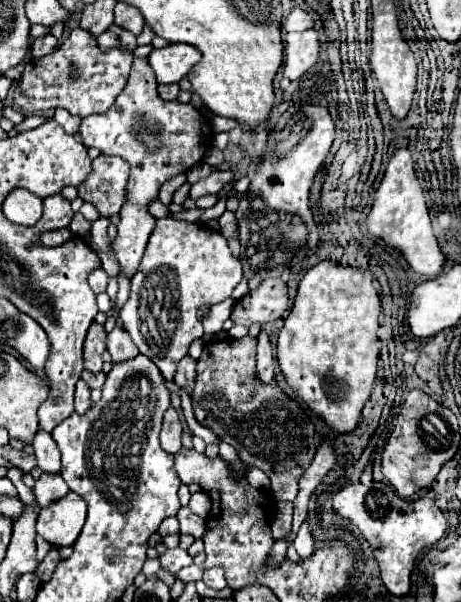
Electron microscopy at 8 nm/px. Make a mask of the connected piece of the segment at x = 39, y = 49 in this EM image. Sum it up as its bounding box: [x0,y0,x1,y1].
[32,34,58,58]

